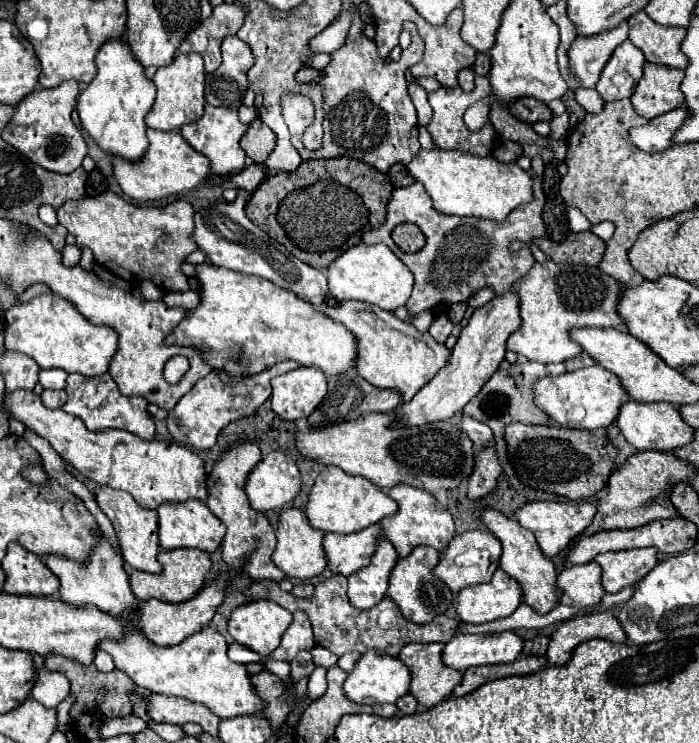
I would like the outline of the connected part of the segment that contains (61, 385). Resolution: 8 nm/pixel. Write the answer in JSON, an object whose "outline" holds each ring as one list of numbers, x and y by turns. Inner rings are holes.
{"outline":[[47,369,47,371,39,373,39,383,45,389,65,389,65,385,67,385,65,381,67,381,67,373,59,371,59,369]]}

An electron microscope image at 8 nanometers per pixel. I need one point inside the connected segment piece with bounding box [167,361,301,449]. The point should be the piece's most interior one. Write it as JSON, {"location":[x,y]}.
{"location":[198,418]}

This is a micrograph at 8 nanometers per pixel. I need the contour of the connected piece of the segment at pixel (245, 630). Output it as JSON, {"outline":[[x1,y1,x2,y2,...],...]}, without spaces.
{"outline":[[249,601,233,609,229,635,261,657,267,657,279,647,291,619,291,613,275,601]]}

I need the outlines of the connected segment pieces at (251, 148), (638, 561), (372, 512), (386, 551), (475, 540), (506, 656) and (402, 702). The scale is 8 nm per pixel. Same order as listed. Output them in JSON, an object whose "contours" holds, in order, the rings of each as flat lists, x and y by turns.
{"contours":[[[255,117,255,121,249,123,247,133,241,137,241,147,255,163,263,163,275,147,275,135,259,117]],[[647,547,617,553,601,553,593,561,599,563,603,569,603,589,607,593,617,593,623,587,641,581,657,565,657,551]],[[323,467,305,505,305,515,309,525,321,531,331,533,355,533,369,525,379,523,383,517,393,515,397,511,397,503,381,491,371,481,359,475,347,475,339,467]],[[379,537,371,563,347,577,349,601,359,609,371,609,377,605,387,591,387,581,395,561,397,551,393,551,393,545,385,537]],[[467,531,463,535,455,535,447,549,441,553,441,559,437,567,433,569,433,575,441,579,453,595,457,595,467,585,487,583,491,581,493,571,499,567,499,555,501,555,501,543,489,533,489,531]],[[513,631,491,635,455,635,443,649,443,663,455,671,477,665,511,663,521,655,523,639]],[[409,693,403,695,403,699,399,699,395,705,397,705,397,709,399,709,401,715,411,715,411,713,415,713,417,707,419,707,419,705,415,703,415,699,413,699]]]}

